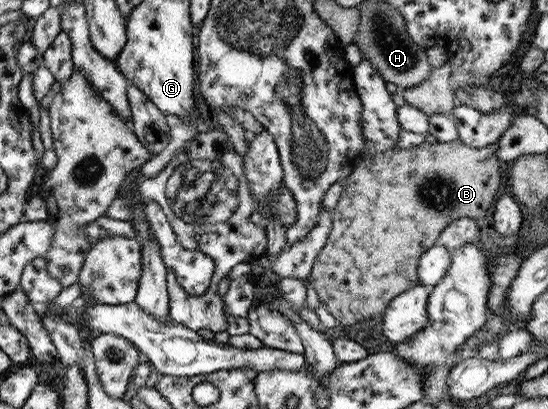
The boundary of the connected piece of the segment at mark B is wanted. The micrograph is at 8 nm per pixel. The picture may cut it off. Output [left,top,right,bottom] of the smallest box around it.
[305,141,501,326]

